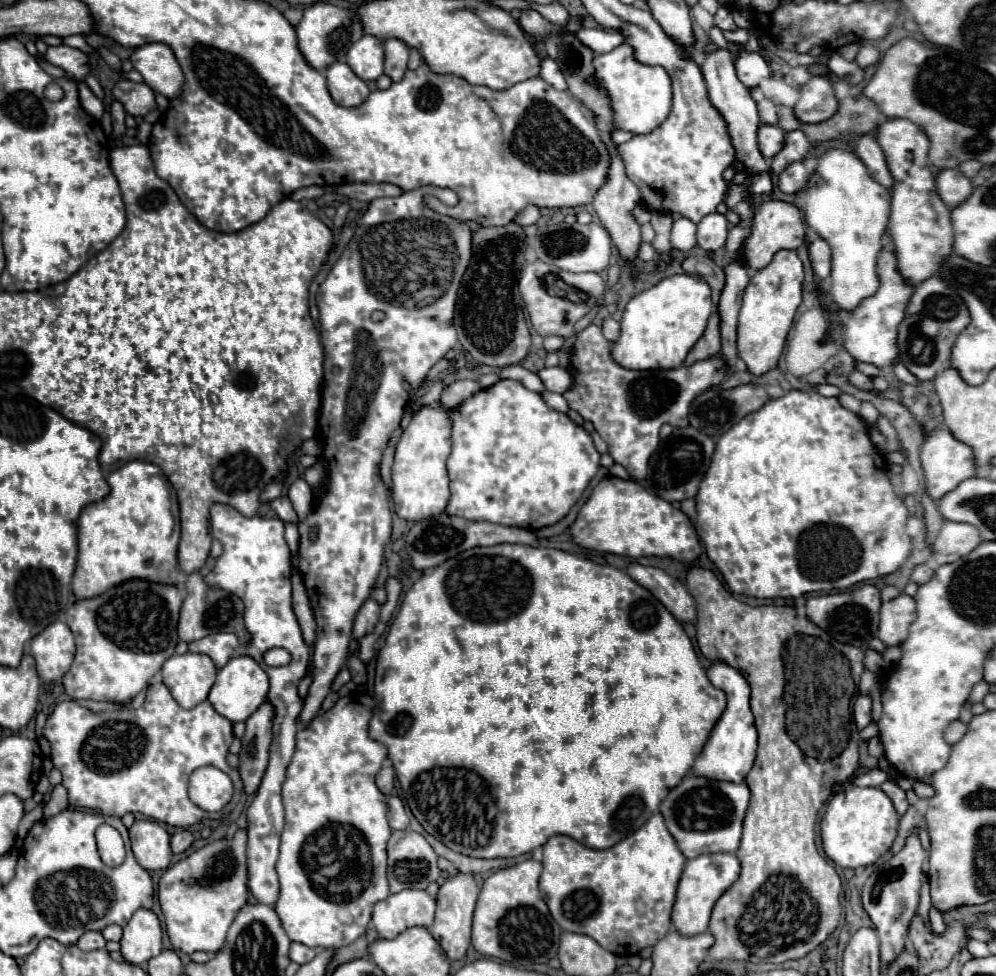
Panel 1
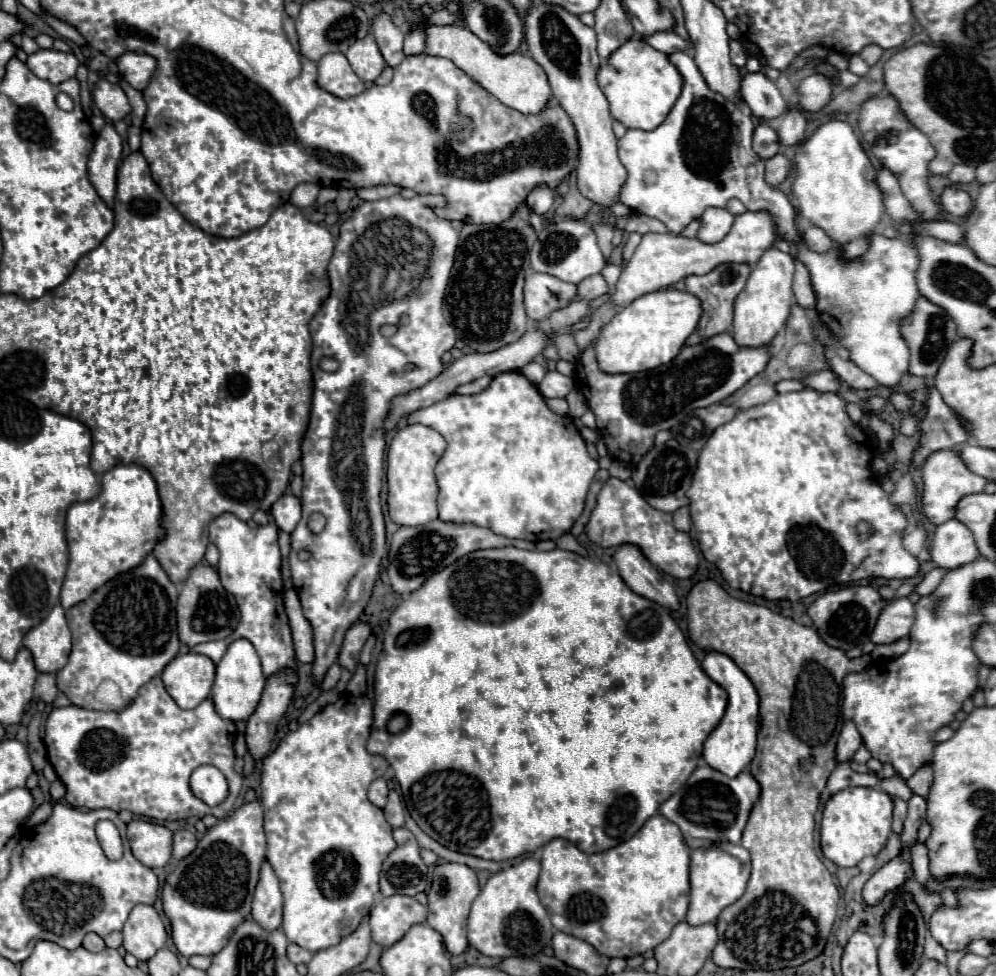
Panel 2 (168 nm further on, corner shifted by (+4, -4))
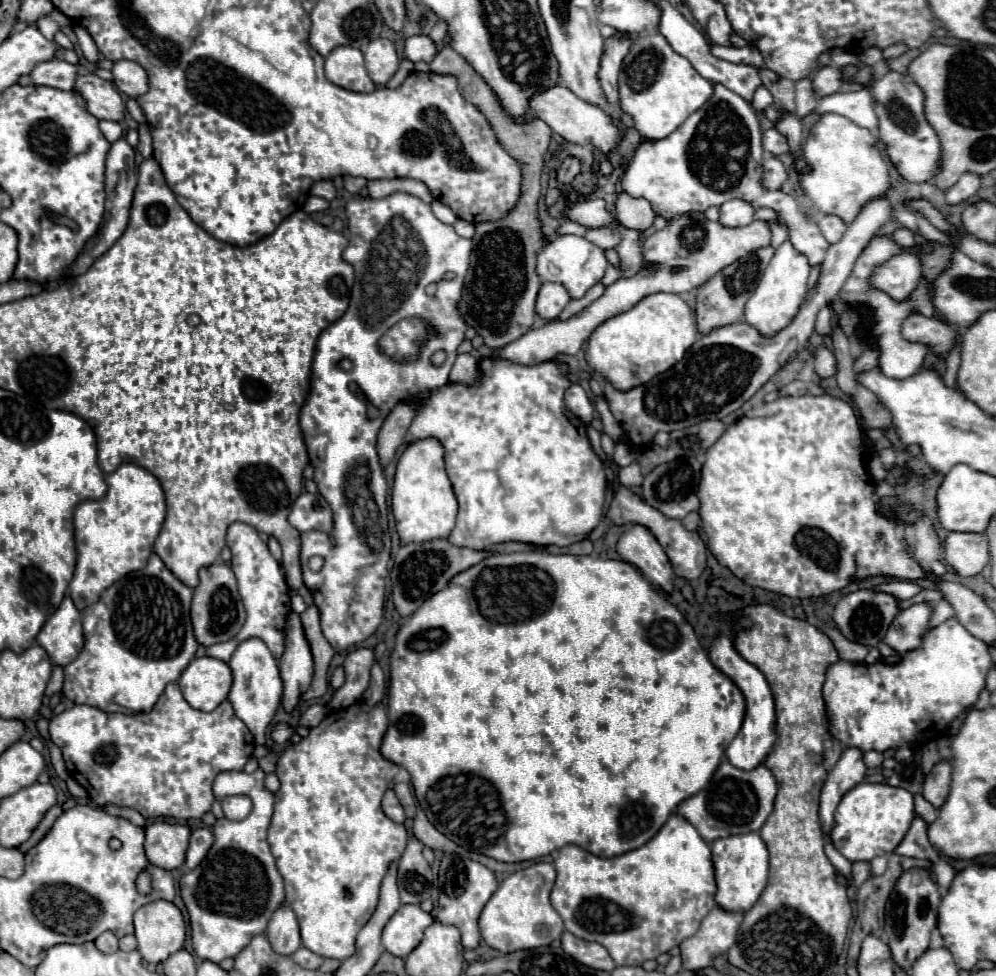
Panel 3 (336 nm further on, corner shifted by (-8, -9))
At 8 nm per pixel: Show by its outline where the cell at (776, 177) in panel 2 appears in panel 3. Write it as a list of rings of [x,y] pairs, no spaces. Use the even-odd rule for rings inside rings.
[[[767,154],[763,160],[761,160],[761,166],[763,166],[763,176],[761,176],[761,186],[767,188],[767,190],[777,190],[781,188],[781,184],[785,182],[787,178],[787,170],[785,166],[771,154]]]

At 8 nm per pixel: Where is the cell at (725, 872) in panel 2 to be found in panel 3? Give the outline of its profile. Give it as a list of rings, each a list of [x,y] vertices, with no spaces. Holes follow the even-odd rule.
[[[759,832],[717,838],[711,842],[711,850],[715,864],[715,880],[717,880],[715,902],[719,906],[725,906],[725,910],[747,912],[757,902],[763,888],[767,886],[769,852],[763,838],[759,836]]]

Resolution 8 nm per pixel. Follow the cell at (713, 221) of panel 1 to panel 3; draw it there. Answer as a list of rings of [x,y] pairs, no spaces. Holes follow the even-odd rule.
[[[735,198],[735,200],[729,200],[729,202],[725,202],[721,206],[719,222],[723,226],[731,226],[731,228],[747,226],[747,224],[751,224],[755,220],[753,214],[755,214],[755,208],[749,202],[745,202],[741,198]]]

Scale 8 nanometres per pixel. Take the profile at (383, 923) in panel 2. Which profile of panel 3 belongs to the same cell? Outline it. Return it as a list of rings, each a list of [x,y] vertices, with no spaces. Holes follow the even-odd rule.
[[[401,906],[397,914],[393,914],[393,918],[387,922],[381,944],[393,956],[407,958],[419,946],[423,930],[433,922],[433,916],[423,912],[419,906]]]

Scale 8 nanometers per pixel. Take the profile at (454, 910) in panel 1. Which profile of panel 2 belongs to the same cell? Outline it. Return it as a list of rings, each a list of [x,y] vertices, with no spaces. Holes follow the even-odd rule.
[[[439,863],[433,871],[429,889],[429,917],[427,925],[443,935],[443,945],[451,955],[461,955],[467,949],[467,917],[473,899],[479,895],[479,881],[473,869],[457,863]]]

